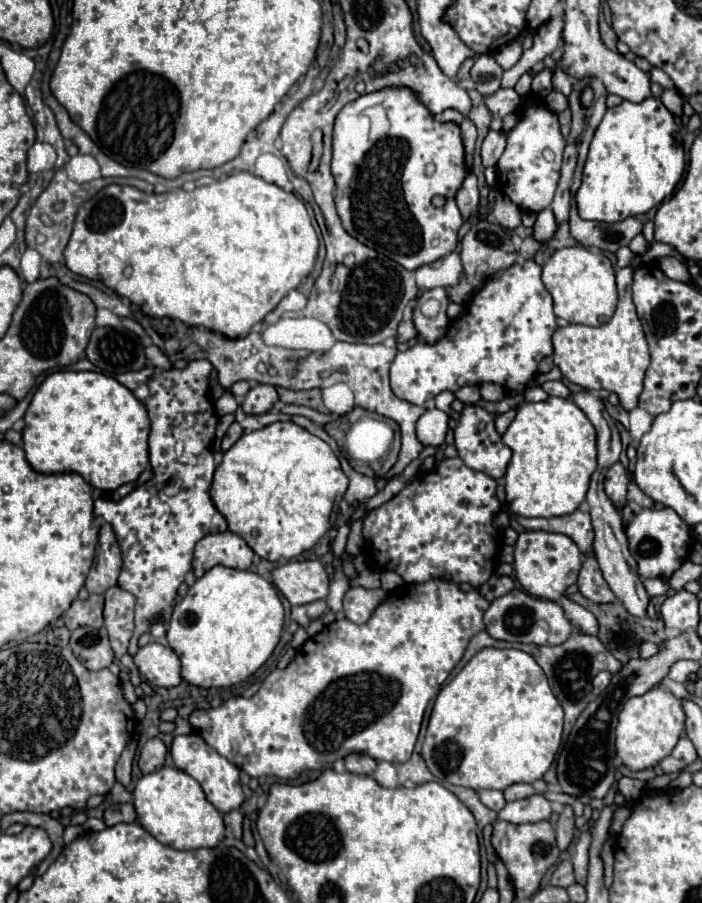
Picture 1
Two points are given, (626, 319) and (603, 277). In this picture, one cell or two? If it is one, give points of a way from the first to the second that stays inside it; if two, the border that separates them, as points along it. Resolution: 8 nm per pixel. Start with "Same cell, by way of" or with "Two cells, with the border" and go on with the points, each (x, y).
Two cells, with the border (569, 323), (598, 327), (612, 319), (618, 303), (615, 279), (616, 269)

